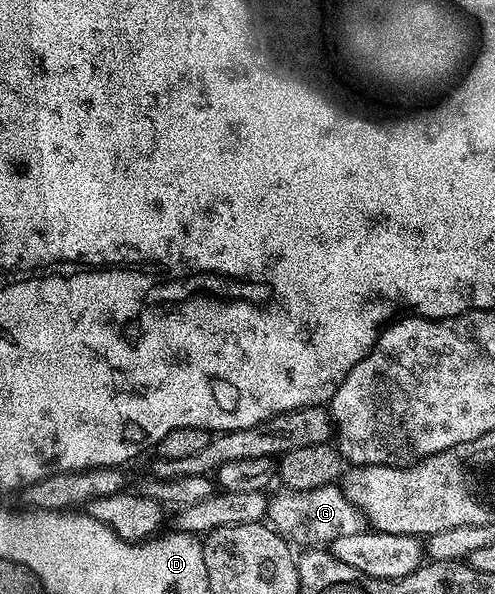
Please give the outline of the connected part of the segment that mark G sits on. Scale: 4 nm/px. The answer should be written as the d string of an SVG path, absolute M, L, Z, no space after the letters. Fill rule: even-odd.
M337 483L315 487L311 491L281 491L277 498L274 496L270 500L267 517L272 528L282 537L294 546L305 545L301 547L325 547L335 539L359 535L367 529L365 514L357 509L351 499L347 499L344 488Z

